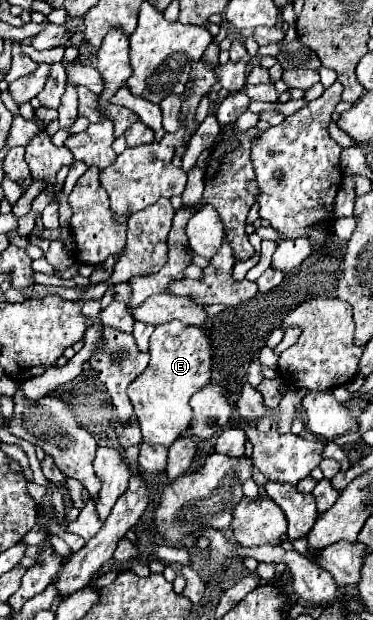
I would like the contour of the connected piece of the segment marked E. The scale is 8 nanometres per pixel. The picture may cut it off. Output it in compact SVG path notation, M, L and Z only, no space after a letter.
M166 322L154 328L150 336L150 364L144 374L128 386L128 398L142 428L146 444L172 446L192 420L190 398L210 382L210 342L198 326L184 326L180 322Z

